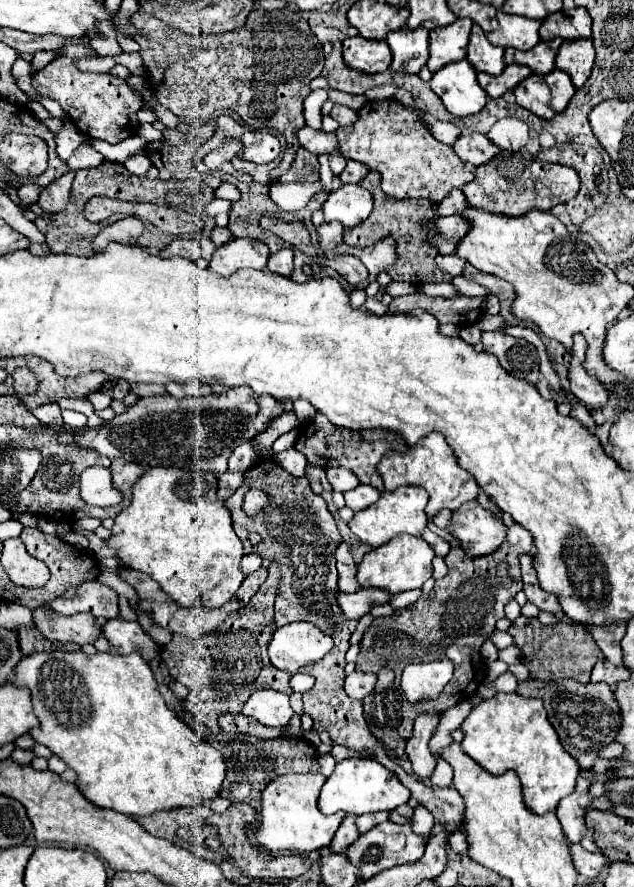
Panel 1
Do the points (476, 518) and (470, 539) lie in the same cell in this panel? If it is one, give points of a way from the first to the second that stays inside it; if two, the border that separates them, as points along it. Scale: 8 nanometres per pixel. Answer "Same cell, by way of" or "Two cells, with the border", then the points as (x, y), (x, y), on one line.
Same cell, by way of (472, 529)

